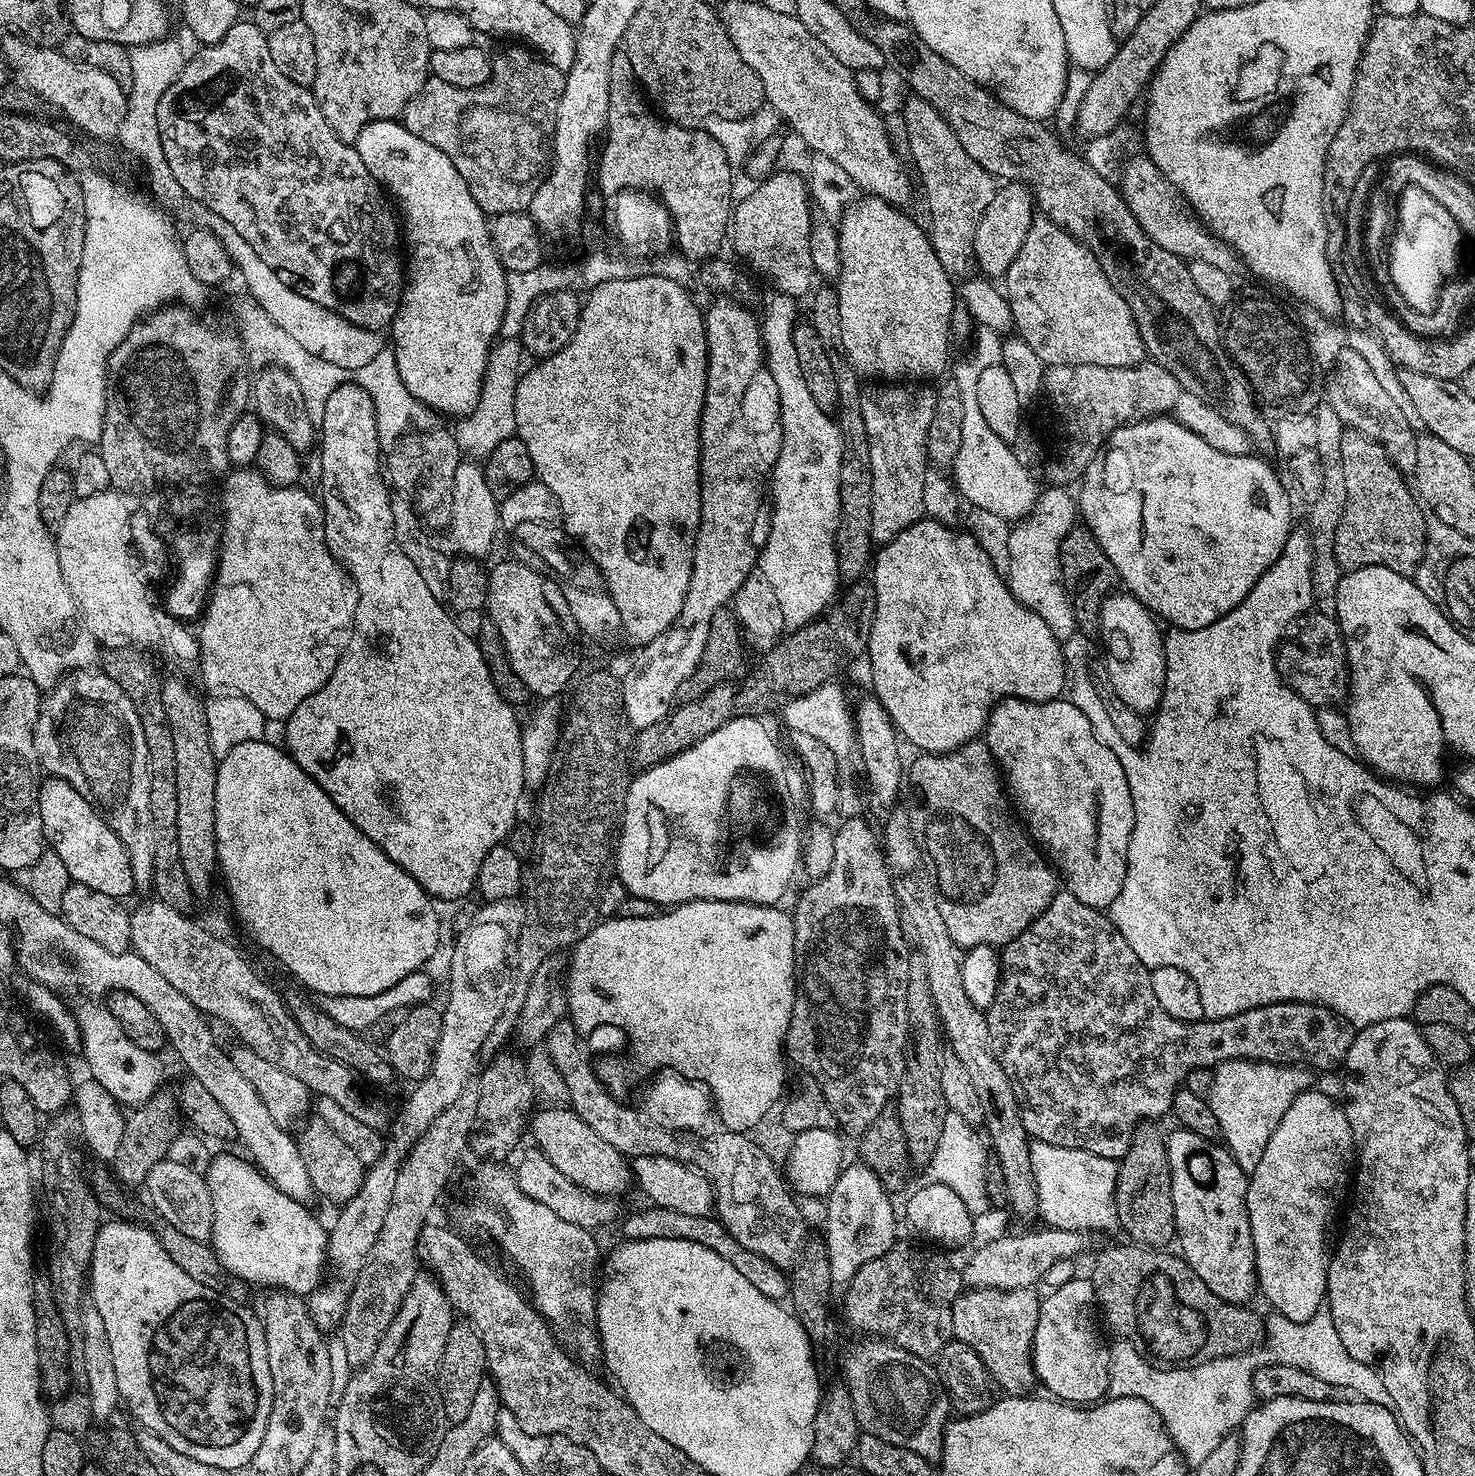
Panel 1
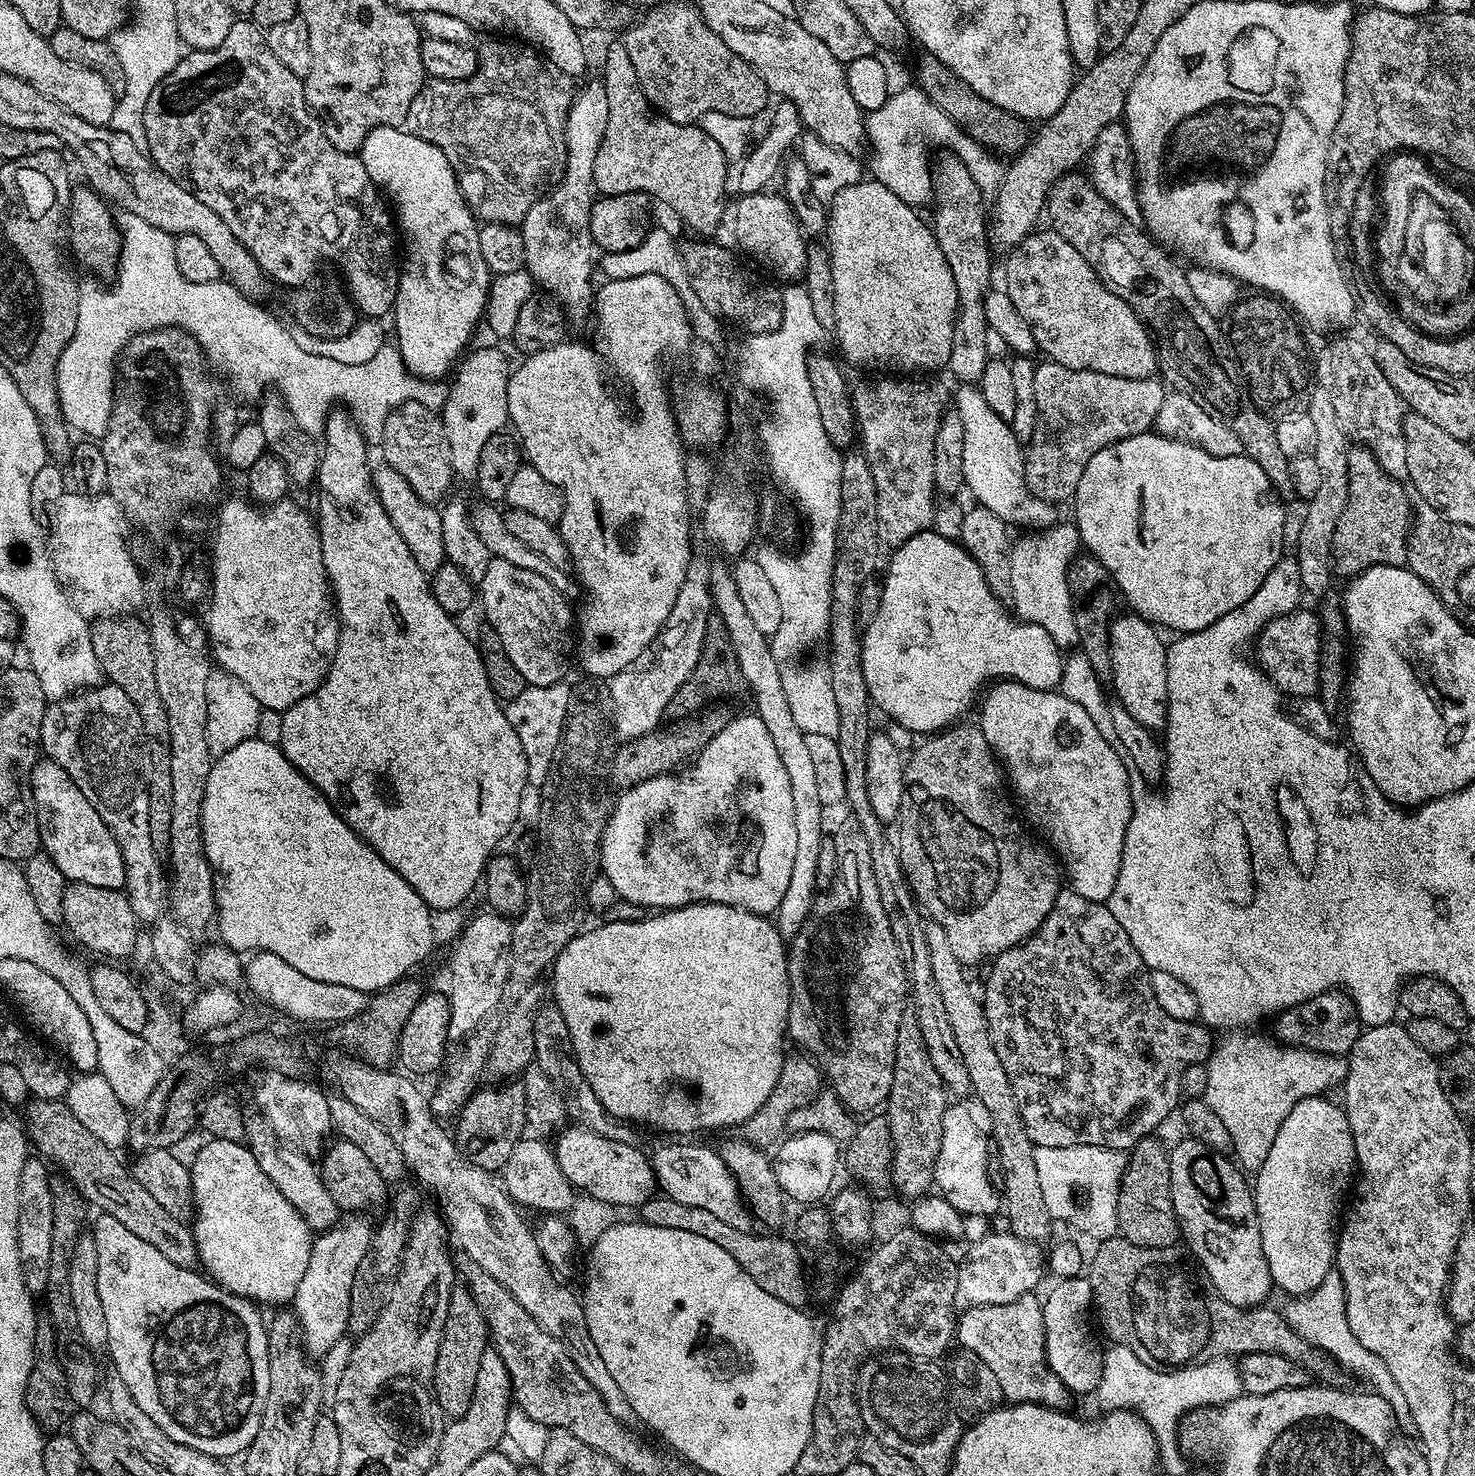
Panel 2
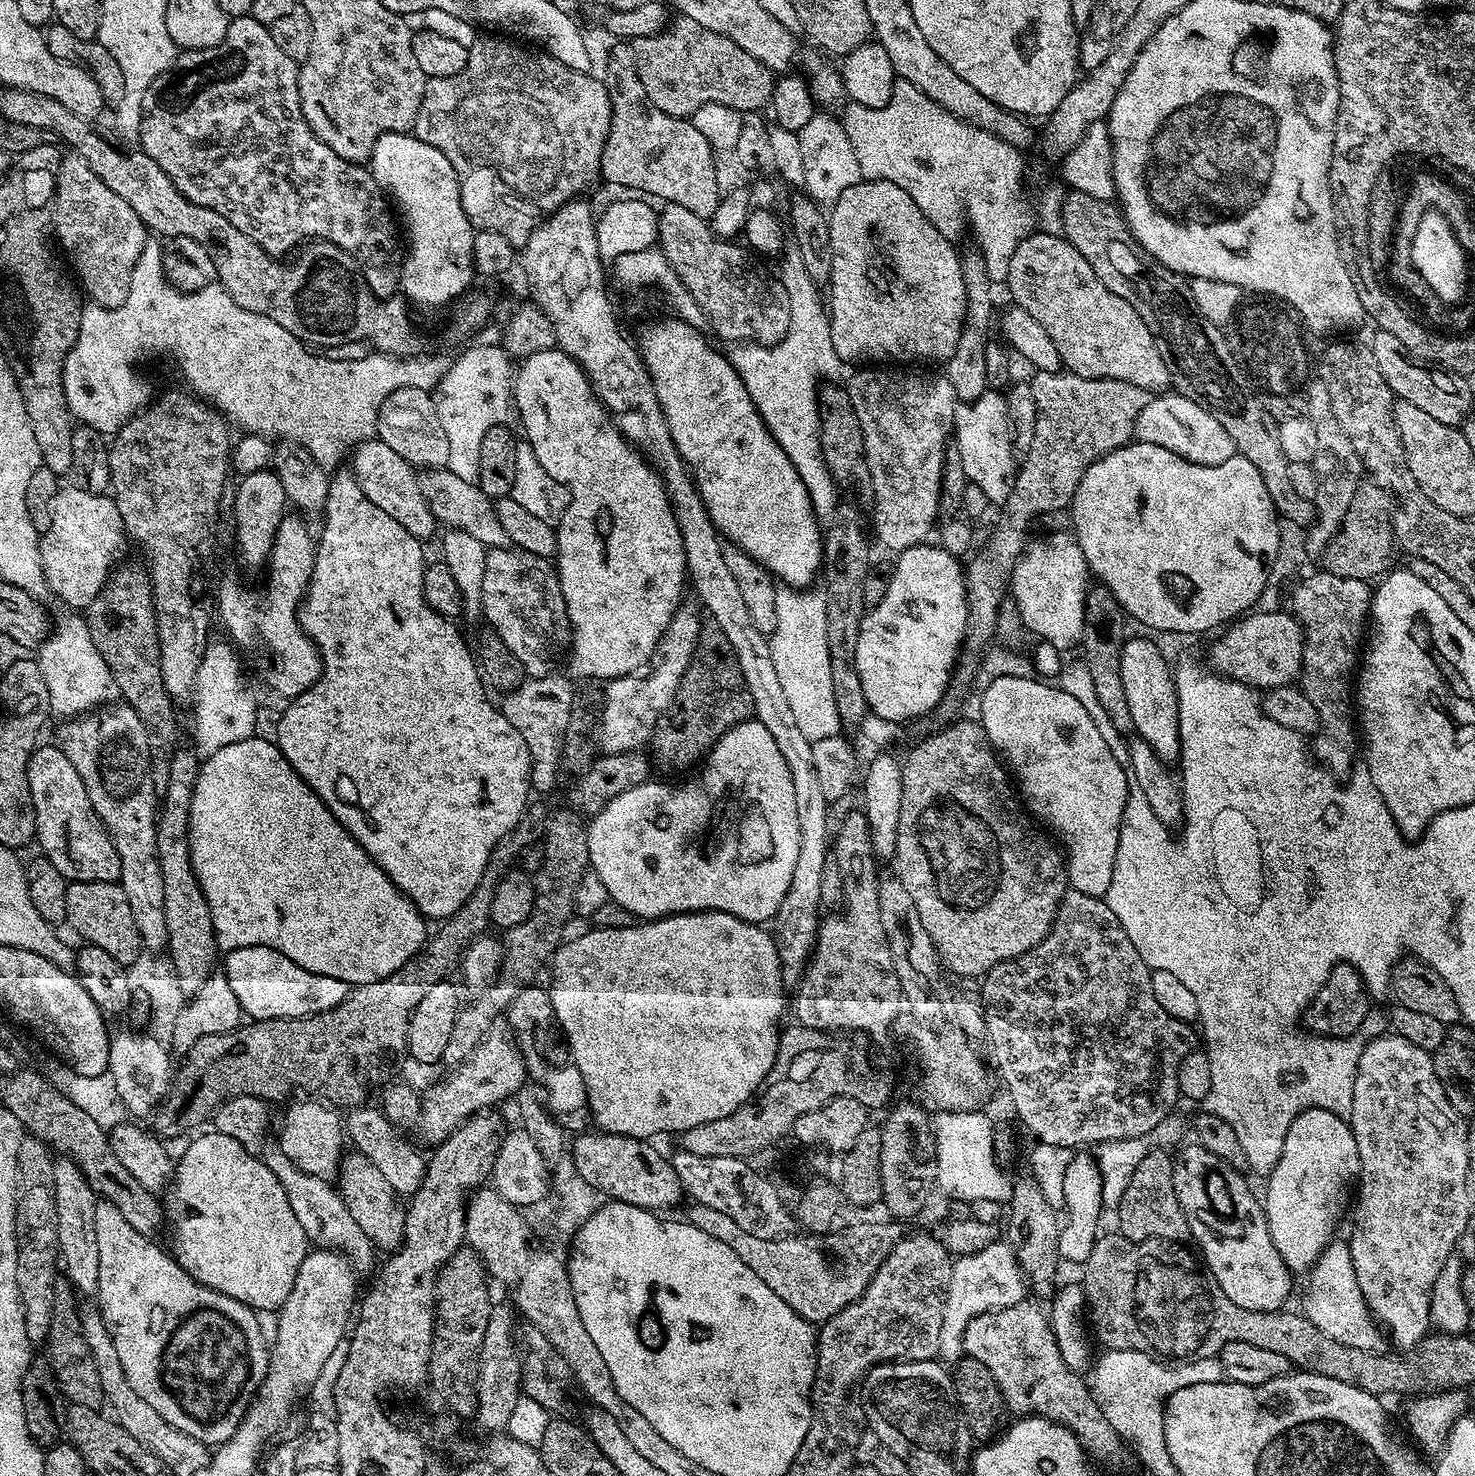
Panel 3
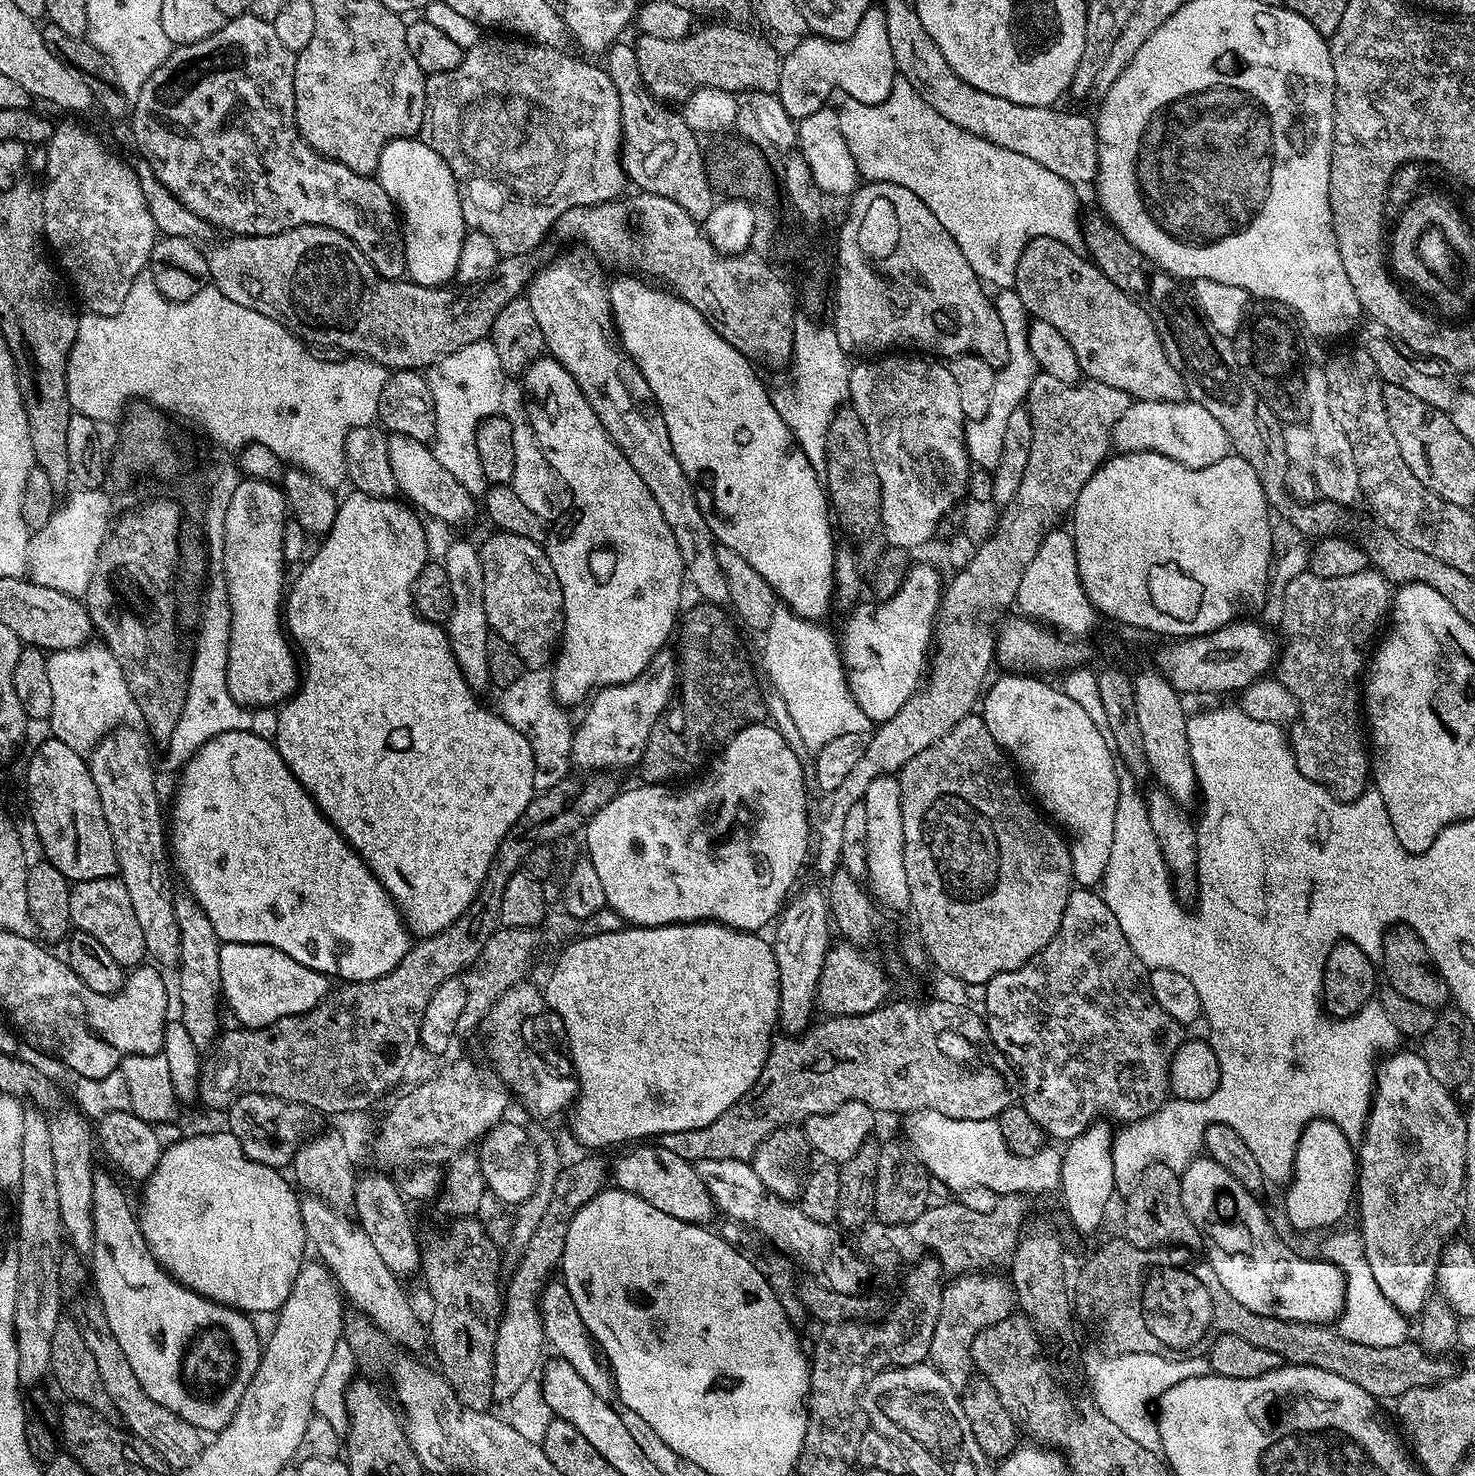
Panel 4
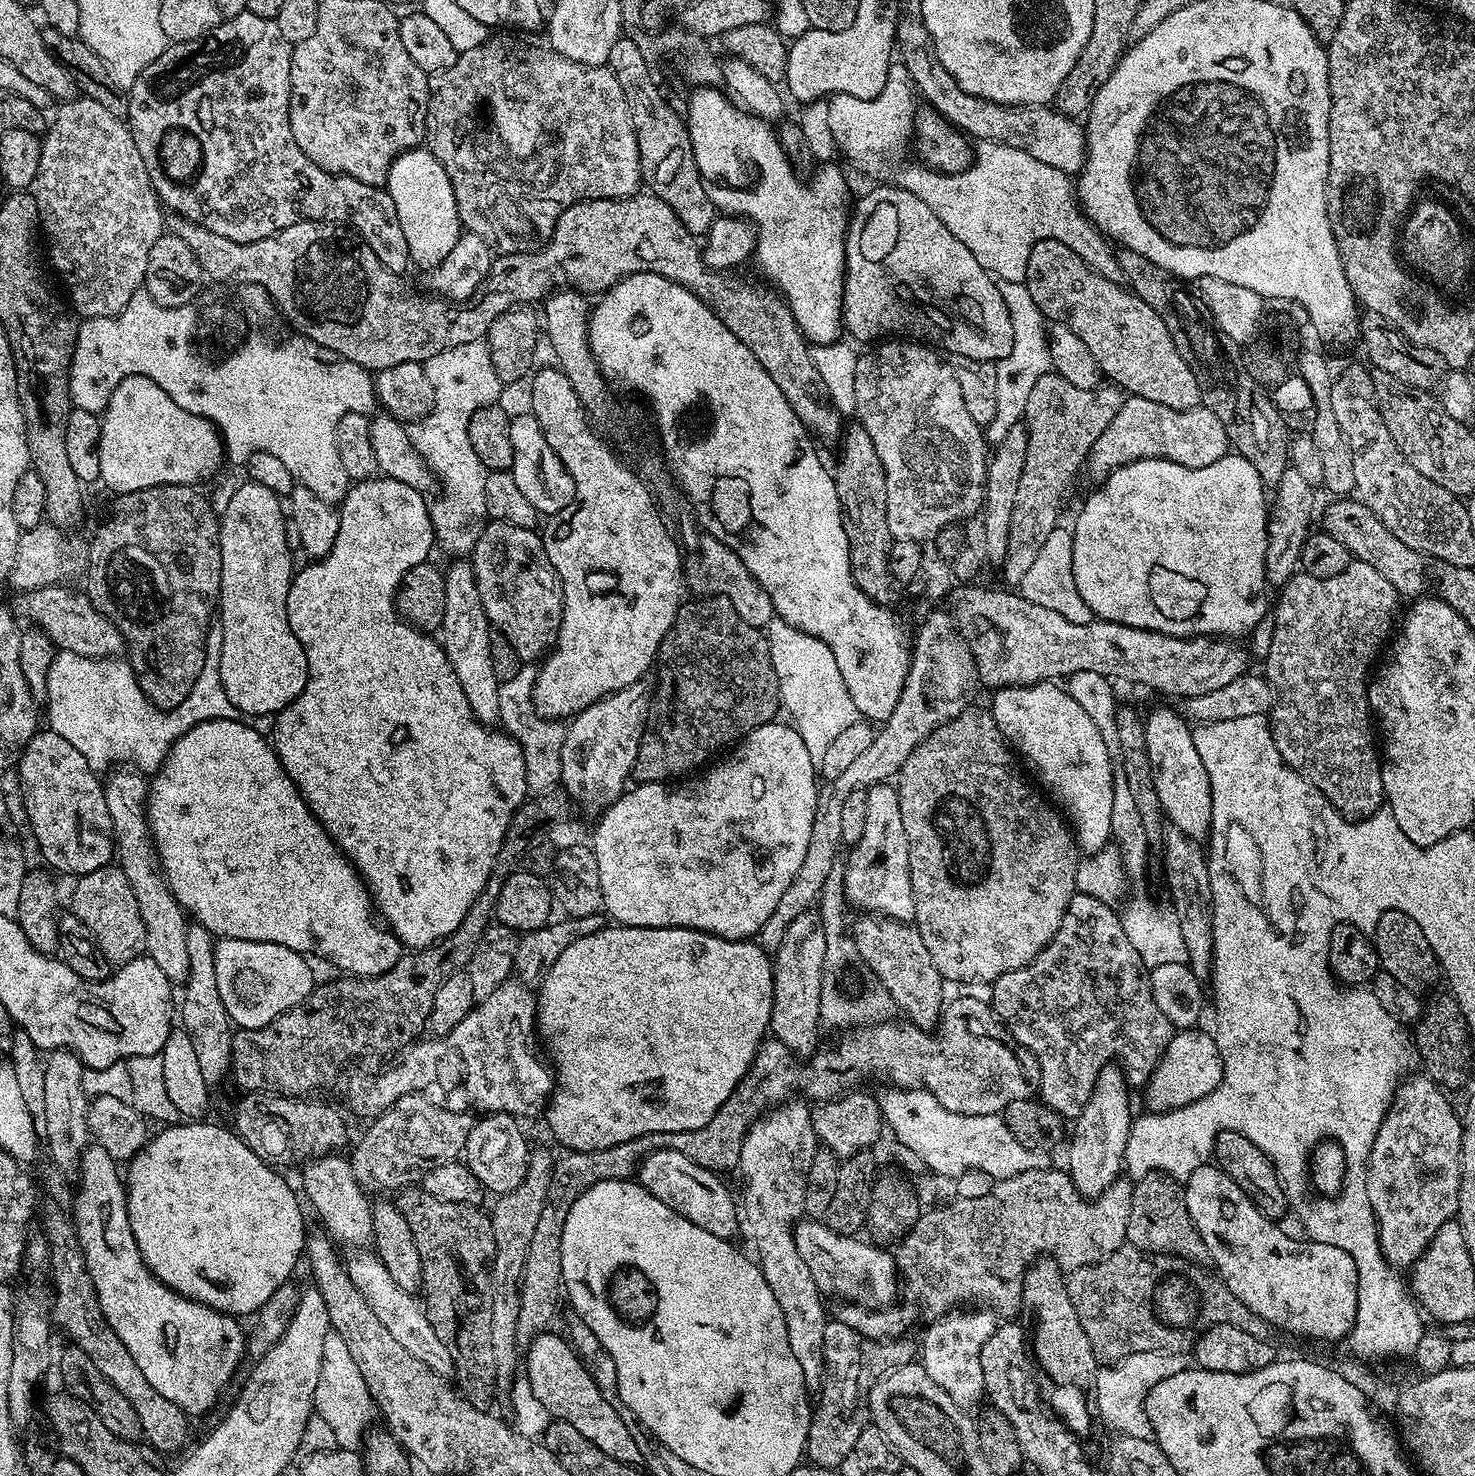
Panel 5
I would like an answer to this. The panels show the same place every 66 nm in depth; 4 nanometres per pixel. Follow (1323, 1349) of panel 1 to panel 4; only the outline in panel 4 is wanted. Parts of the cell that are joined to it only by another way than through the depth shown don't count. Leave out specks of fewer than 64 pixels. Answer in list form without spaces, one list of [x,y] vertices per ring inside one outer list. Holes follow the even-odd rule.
[[[1359,1231],[1336,1232],[1328,1236],[1321,1246],[1319,1255],[1323,1259],[1336,1264],[1344,1275],[1346,1294],[1344,1295],[1344,1310],[1338,1321],[1338,1331],[1350,1342],[1362,1342],[1362,1346],[1398,1346],[1409,1339],[1408,1324],[1405,1313],[1399,1312],[1382,1294],[1378,1282],[1374,1282],[1374,1274],[1370,1270],[1370,1262],[1366,1262],[1364,1241]]]

